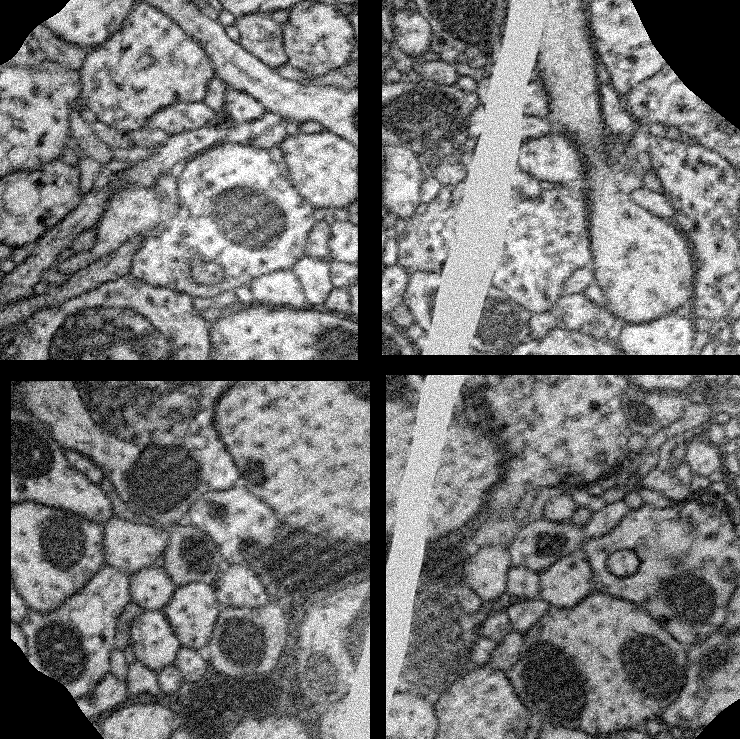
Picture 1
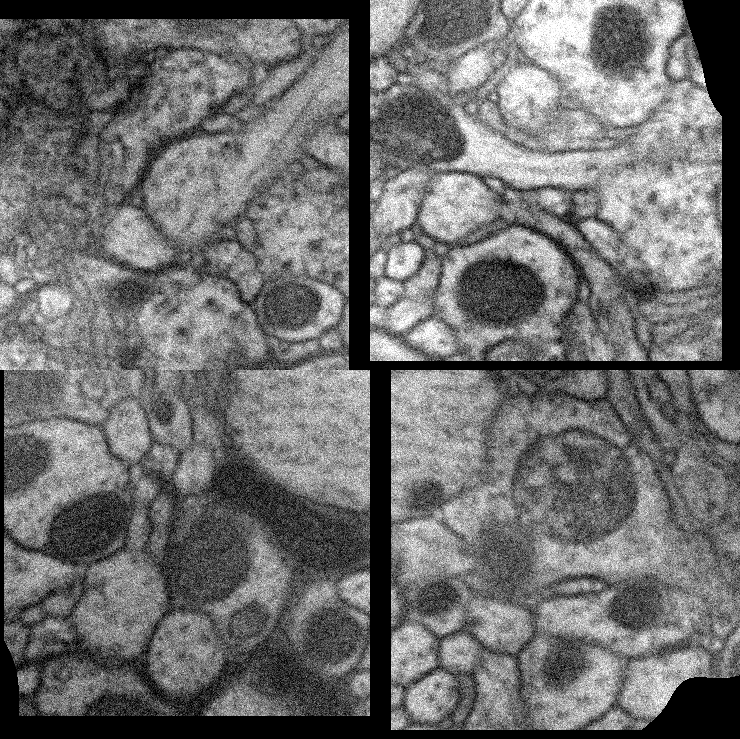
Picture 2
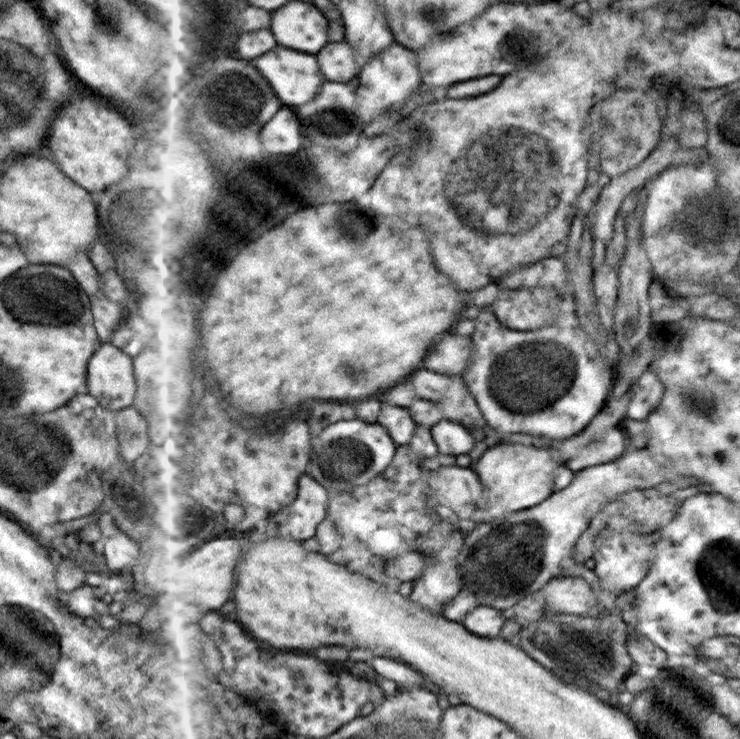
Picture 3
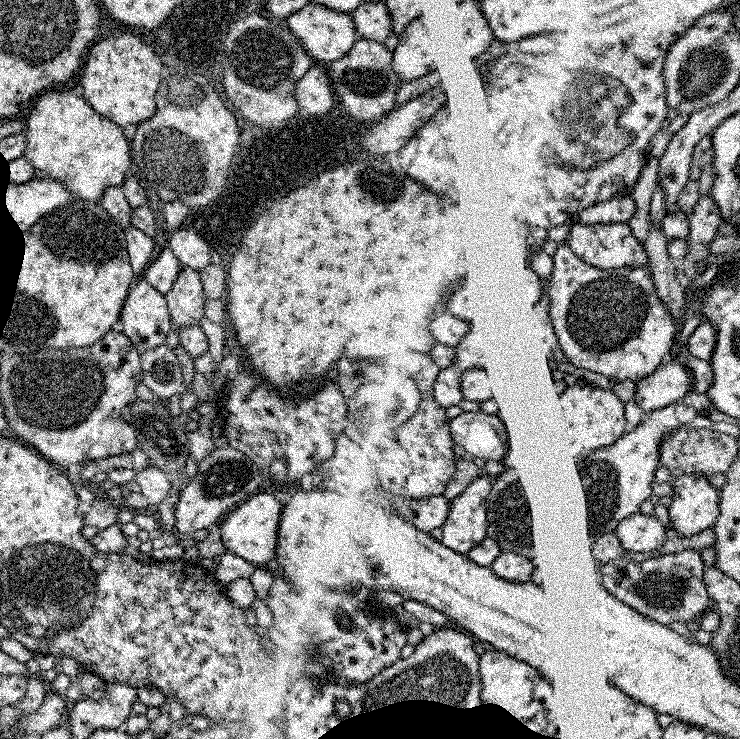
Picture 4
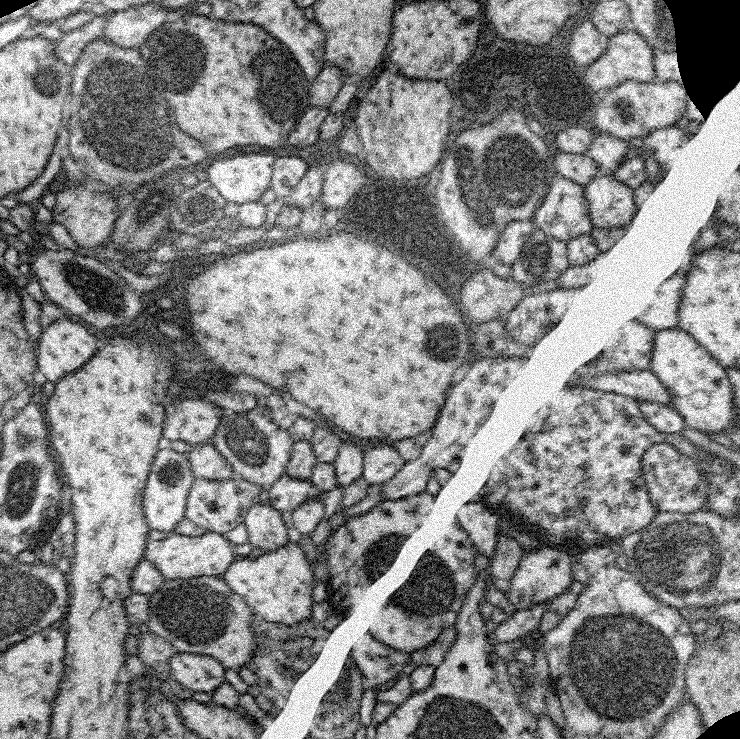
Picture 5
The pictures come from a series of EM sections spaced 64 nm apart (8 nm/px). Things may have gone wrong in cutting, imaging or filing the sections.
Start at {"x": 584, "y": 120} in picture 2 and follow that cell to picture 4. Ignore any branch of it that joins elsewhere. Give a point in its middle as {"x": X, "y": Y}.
{"x": 688, "y": 451}

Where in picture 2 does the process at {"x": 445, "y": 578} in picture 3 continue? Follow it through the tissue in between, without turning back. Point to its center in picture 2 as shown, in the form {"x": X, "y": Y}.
{"x": 334, "y": 147}

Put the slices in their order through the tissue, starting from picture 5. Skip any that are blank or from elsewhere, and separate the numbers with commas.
5, 4, 3, 2, 1

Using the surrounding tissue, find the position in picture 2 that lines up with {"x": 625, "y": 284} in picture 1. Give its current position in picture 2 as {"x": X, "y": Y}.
{"x": 202, "y": 208}

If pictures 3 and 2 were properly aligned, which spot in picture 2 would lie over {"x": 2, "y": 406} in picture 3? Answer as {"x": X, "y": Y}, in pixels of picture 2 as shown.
{"x": 15, "y": 439}

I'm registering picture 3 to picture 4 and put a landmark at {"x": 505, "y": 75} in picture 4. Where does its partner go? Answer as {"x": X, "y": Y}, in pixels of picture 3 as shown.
{"x": 433, "y": 122}

